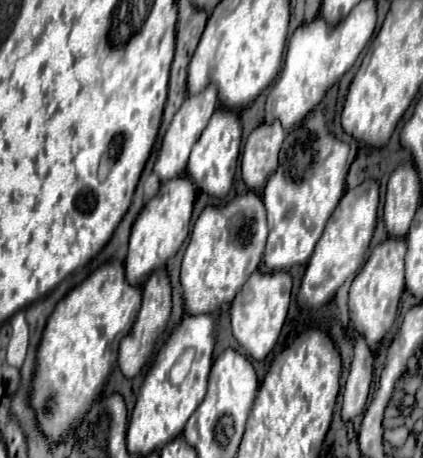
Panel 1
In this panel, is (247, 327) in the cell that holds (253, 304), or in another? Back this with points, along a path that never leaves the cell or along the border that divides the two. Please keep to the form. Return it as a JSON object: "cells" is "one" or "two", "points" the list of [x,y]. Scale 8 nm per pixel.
{"cells":"one","points":[[254,316]]}

